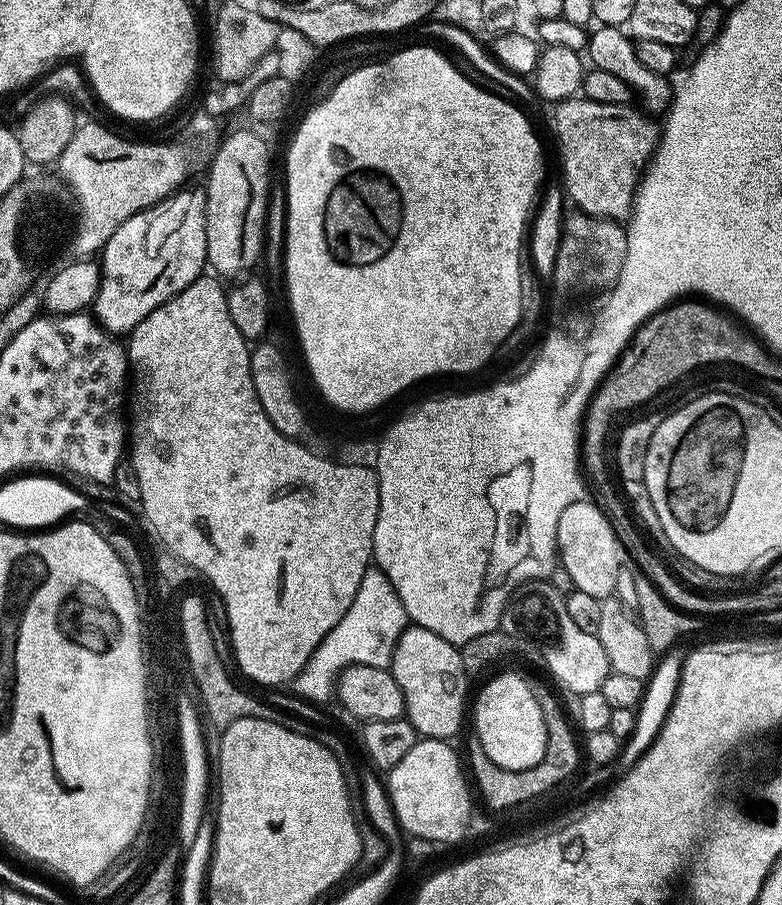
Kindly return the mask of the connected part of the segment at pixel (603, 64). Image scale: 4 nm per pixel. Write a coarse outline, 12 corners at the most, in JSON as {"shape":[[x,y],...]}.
{"shape":[[593,27],[591,67],[628,87],[631,107],[660,126],[677,77],[646,70],[623,27]]}

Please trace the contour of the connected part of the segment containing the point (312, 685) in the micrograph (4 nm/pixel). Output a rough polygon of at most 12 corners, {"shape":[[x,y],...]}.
{"shape":[[363,575],[349,613],[290,682],[329,701],[346,666],[389,667],[408,626],[401,591]]}

